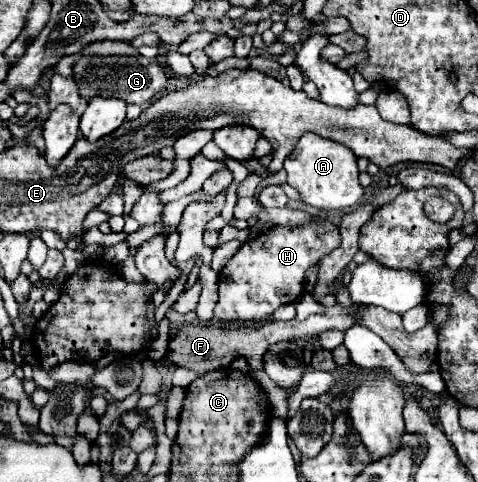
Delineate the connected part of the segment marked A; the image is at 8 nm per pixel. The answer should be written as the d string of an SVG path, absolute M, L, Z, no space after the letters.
M305 134L295 150L285 158L285 172L287 172L287 184L293 186L301 202L321 208L321 210L349 210L361 204L363 200L363 186L359 184L357 176L357 158L349 148L343 144L337 144L329 138L317 136L317 134Z

